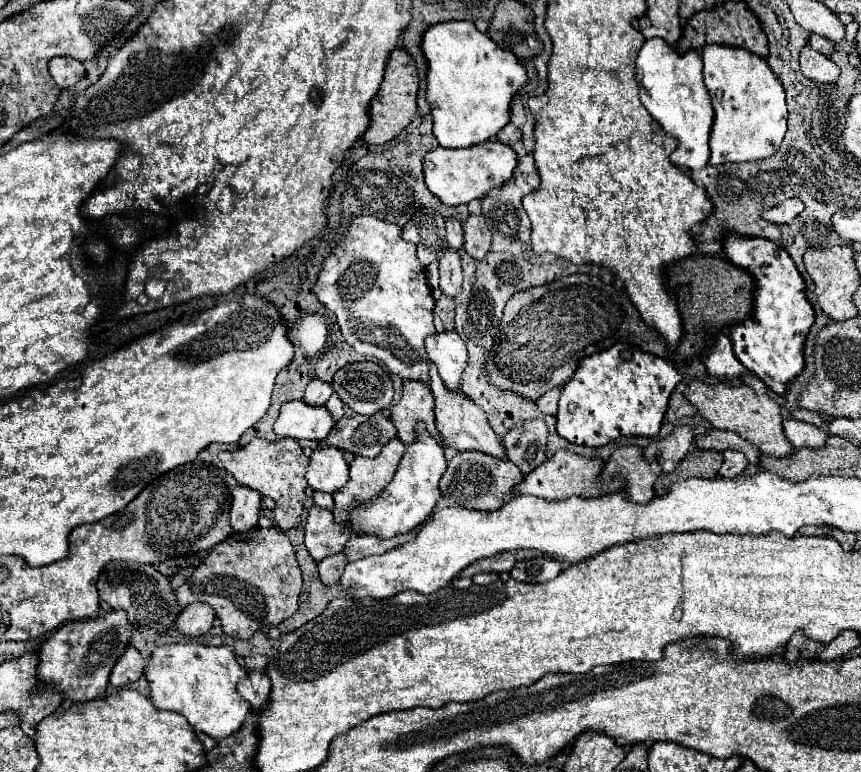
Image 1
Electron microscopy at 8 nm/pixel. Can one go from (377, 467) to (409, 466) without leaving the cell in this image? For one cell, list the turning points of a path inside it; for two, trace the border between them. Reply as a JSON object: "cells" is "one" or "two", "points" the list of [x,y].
{"cells":"two","points":[[350,515],[356,505],[365,507],[367,504],[374,502],[391,483],[391,480],[395,477],[399,462],[405,453],[406,445]]}

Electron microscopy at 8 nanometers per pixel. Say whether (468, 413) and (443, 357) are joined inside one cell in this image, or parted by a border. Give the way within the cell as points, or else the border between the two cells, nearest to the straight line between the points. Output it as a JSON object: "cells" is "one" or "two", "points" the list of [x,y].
{"cells":"two","points":[[430,362],[434,362],[437,365],[439,376],[449,390],[453,392],[460,391]]}

